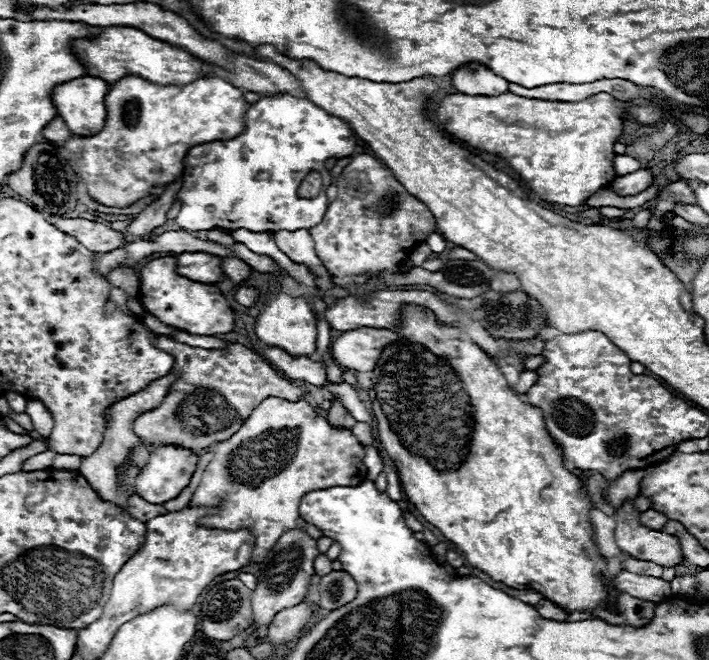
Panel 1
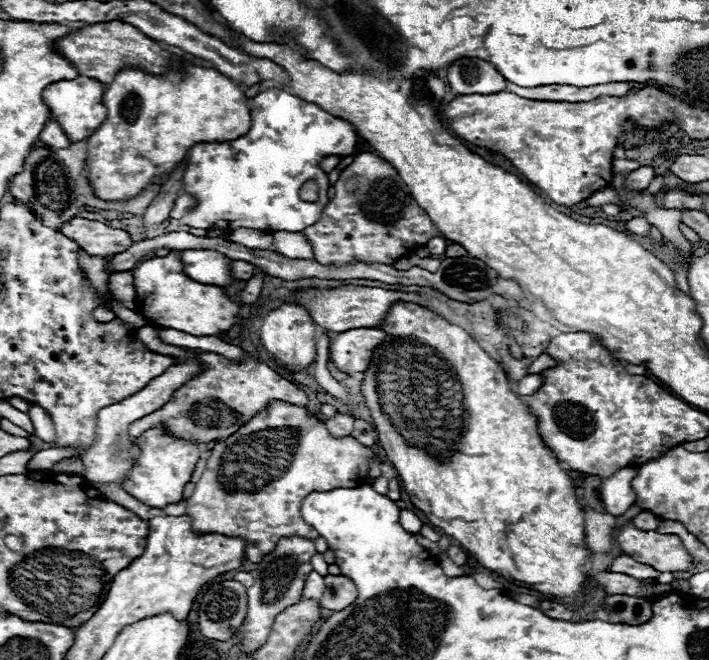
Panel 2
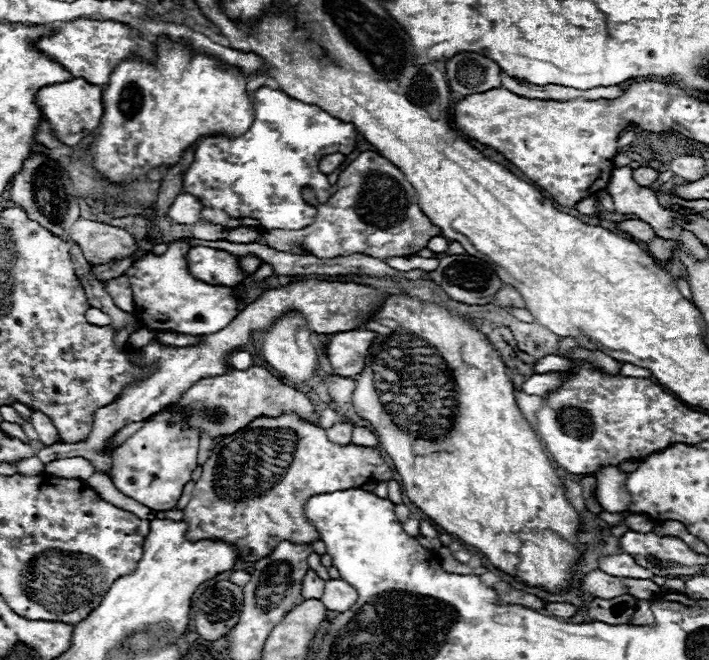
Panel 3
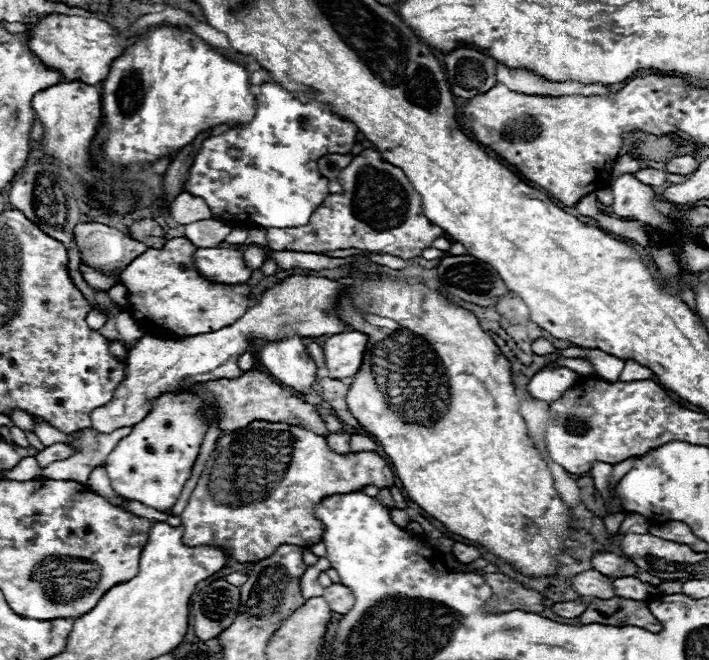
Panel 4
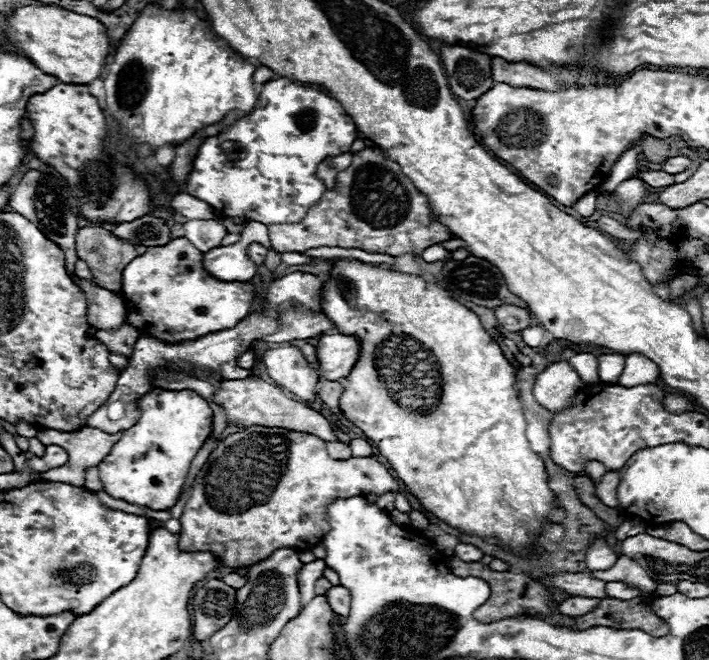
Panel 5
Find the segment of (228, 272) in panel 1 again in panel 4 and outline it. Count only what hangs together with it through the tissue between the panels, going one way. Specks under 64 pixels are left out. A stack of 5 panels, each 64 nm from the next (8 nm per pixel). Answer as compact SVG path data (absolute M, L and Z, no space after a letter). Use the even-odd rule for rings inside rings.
M248 248L246 252L244 252L244 262L246 262L246 266L250 268L250 270L258 270L262 264L264 264L264 252L260 250L260 248Z

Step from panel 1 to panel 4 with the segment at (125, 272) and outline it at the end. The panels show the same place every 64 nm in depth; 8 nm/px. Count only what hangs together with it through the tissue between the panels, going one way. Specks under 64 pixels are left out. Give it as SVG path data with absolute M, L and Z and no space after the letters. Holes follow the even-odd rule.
M118 282L118 284L114 284L110 290L108 290L108 296L110 296L110 300L112 302L116 302L118 306L122 306L124 310L128 310L130 308L130 302L128 302L128 290L126 290L126 286L122 284L122 282Z

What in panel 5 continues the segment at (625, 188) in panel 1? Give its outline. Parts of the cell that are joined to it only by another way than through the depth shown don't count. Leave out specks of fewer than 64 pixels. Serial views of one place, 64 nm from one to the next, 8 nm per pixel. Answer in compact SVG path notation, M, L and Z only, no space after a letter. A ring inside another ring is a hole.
M646 170L646 172L640 172L638 178L642 182L646 182L648 186L654 186L654 188L662 188L662 186L674 184L674 176L668 174L668 172L662 172L662 170Z

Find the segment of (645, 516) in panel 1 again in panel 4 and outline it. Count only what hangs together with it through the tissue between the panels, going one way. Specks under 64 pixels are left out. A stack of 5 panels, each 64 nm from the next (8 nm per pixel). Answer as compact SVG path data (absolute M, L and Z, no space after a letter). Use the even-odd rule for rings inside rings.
M628 514L626 520L622 522L620 526L620 532L622 534L628 534L628 532L634 532L634 534L646 534L648 532L648 520L640 514Z

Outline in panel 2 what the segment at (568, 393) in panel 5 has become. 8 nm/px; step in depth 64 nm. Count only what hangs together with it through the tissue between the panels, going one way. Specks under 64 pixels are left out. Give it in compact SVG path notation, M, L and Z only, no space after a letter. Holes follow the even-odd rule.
M526 374L520 384L518 384L518 394L532 394L534 390L538 390L542 386L542 376L540 374Z

